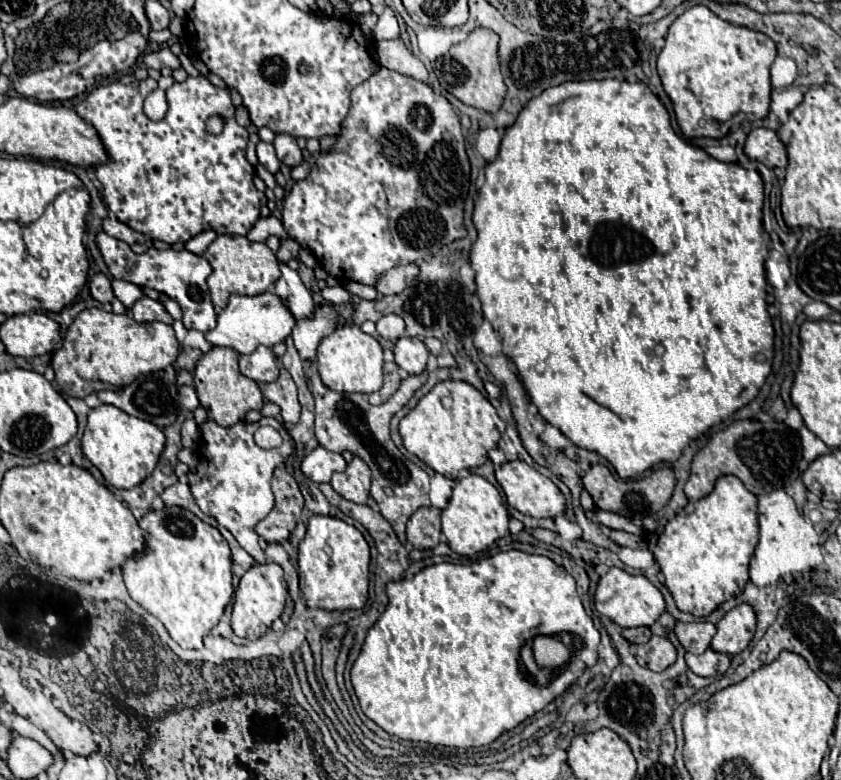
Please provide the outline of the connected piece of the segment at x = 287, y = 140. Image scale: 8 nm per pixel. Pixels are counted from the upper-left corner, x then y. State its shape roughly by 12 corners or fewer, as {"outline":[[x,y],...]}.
{"outline":[[278,134],[274,140],[280,162],[294,168],[302,152],[292,136]]}

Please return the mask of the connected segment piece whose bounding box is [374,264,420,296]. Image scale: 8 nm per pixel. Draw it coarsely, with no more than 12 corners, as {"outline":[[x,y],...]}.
{"outline":[[416,264],[390,268],[374,286],[380,294],[402,292],[418,276]]}

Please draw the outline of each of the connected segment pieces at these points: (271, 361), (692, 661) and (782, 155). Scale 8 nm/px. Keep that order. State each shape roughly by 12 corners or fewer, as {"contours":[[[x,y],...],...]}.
{"contours":[[[268,346],[240,356],[240,372],[258,384],[278,376]],[[714,650],[686,652],[688,668],[698,676],[718,676],[730,666],[730,656]],[[754,128],[744,154],[768,168],[786,168],[778,134]]]}

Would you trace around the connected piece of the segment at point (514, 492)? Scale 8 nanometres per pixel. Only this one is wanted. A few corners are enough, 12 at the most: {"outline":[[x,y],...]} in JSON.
{"outline":[[526,462],[502,464],[506,502],[534,518],[564,514],[562,492]]}

